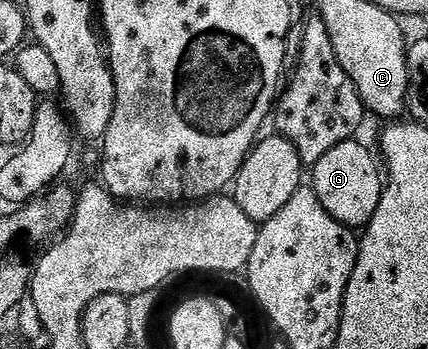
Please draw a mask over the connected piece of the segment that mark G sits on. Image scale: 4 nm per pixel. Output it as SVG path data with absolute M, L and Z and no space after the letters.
M351 139L332 147L312 166L312 187L320 203L324 203L324 211L328 211L328 215L332 215L336 223L344 223L355 231L365 230L372 215L376 215L376 207L380 207L384 173L380 168L379 158L375 154L374 157L368 146L361 145L358 139Z

